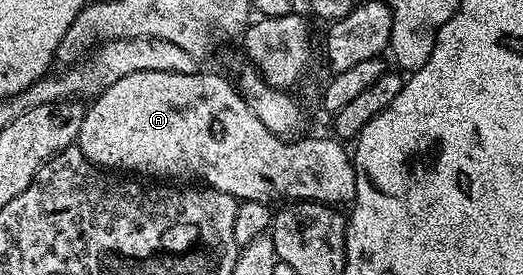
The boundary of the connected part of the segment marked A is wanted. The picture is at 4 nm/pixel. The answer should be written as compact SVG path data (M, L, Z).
M157 70L125 74L125 78L102 89L92 99L96 100L91 108L89 104L84 111L77 141L81 154L85 154L90 164L104 170L118 170L140 177L164 176L167 182L202 182L206 187L229 194L240 202L316 200L319 204L347 206L354 201L355 161L352 153L348 149L346 152L343 149L346 147L338 139L307 136L304 140L288 142L282 136L273 135L269 126L265 126L261 118L249 110L234 83L226 75L223 76L203 70L193 74Z

